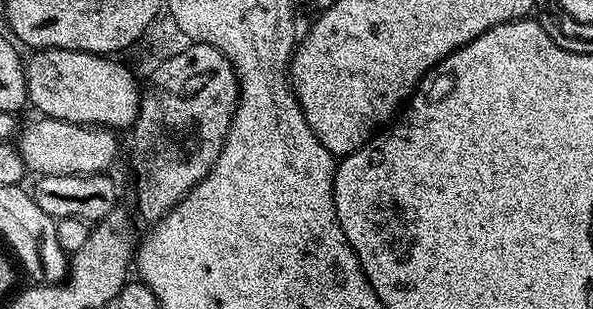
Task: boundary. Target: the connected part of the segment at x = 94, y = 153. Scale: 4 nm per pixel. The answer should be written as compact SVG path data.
M37 118L34 124L20 129L16 137L17 152L21 155L26 169L30 173L37 172L41 176L100 176L110 171L109 167L117 160L116 131L108 128L98 128L88 124L72 124L62 120Z

